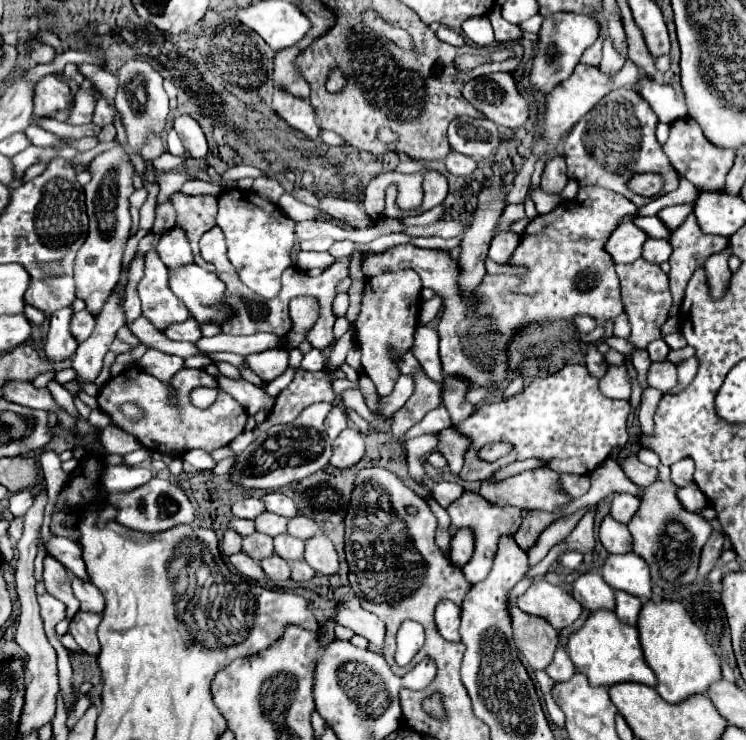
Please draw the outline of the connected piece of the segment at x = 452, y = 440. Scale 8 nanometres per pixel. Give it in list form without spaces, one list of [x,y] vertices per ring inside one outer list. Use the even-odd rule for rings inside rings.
[[[452,427],[439,433],[437,450],[447,458],[447,464],[449,464],[451,474],[455,474],[455,476],[459,474],[461,464],[463,464],[463,456],[465,456],[465,452],[467,452],[469,446],[471,446],[471,440],[459,434]]]

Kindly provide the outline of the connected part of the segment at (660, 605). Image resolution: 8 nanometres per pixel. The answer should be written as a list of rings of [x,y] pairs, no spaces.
[[[645,602],[637,628],[641,634],[645,660],[659,678],[657,692],[663,700],[679,704],[695,694],[705,694],[713,682],[721,680],[721,660],[715,648],[705,640],[703,632],[691,620],[691,616],[687,616],[687,610],[681,602]]]

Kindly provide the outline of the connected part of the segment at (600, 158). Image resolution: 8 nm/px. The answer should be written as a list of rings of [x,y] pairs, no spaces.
[[[619,88],[609,92],[585,118],[581,118],[573,130],[569,132],[563,154],[567,156],[567,174],[569,178],[577,178],[581,186],[593,184],[611,188],[617,194],[627,196],[639,206],[645,206],[651,198],[635,194],[627,188],[627,180],[637,172],[659,172],[665,178],[665,186],[661,194],[667,194],[677,188],[677,172],[671,168],[671,162],[661,150],[661,144],[655,138],[657,116],[641,98],[641,94],[633,88]]]

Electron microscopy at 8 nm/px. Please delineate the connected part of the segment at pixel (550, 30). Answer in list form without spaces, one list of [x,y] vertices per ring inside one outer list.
[[[559,14],[553,20],[543,20],[543,28],[539,32],[539,50],[533,58],[533,66],[529,72],[529,82],[535,90],[543,90],[545,94],[555,88],[555,84],[563,82],[579,62],[581,54],[599,38],[601,26],[593,16],[585,14]]]

